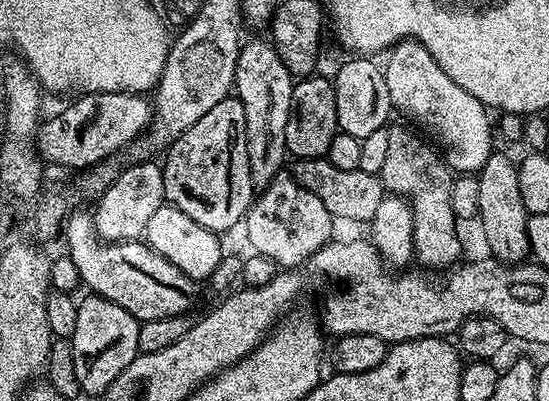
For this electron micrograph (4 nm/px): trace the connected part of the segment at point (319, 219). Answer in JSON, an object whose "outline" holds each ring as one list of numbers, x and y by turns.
{"outline":[[289,173,279,174,269,182,269,186,254,198,243,220,245,235,253,246,250,248,256,254,270,259,281,269,297,269,300,268,300,263,305,263,308,259,310,262,317,252,334,238,333,226,335,226,334,217,331,213,327,213,323,201,319,201,319,197,315,197,313,193,299,186]]}

